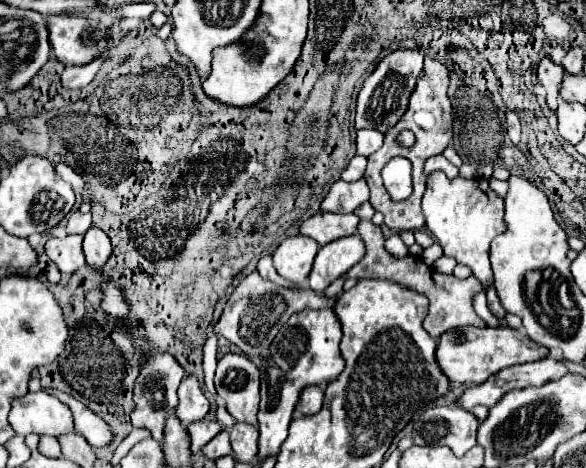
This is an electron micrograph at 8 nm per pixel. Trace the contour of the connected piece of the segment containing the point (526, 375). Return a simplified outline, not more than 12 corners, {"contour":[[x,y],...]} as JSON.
{"contour":[[555,352],[503,368],[465,388],[457,404],[491,408],[509,390],[559,380],[567,368]]}

